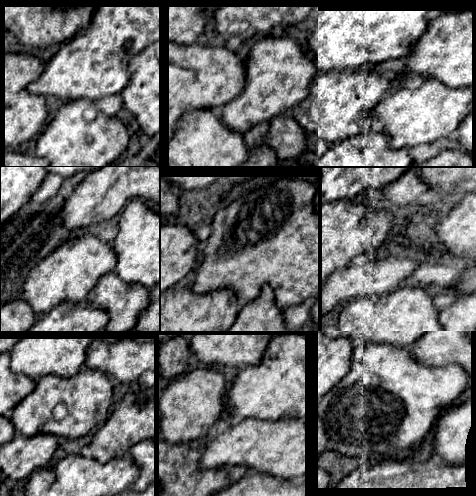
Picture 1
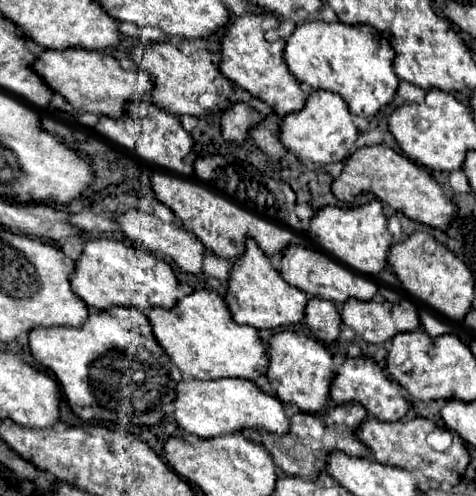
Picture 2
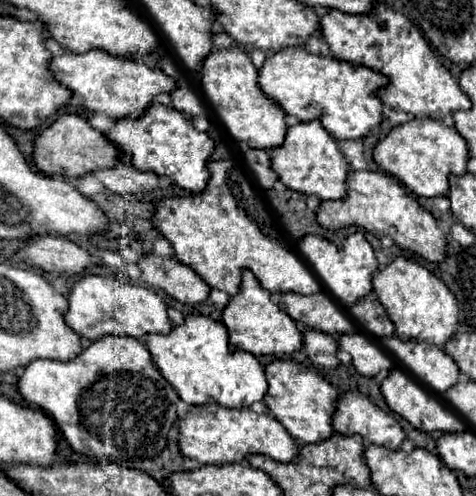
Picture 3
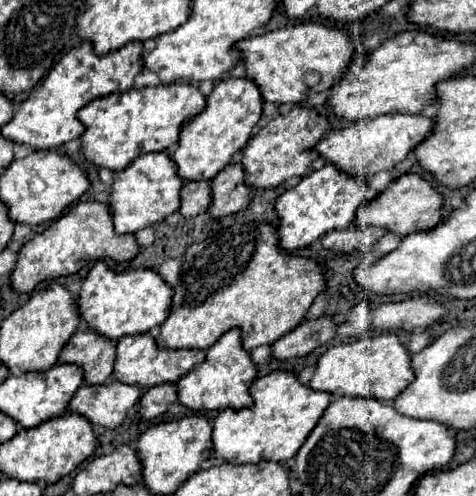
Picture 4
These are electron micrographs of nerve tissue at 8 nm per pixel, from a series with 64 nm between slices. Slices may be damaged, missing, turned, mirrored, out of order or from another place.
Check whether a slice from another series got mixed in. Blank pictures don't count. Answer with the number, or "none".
none

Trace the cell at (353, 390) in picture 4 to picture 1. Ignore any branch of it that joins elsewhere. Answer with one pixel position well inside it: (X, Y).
(405, 323)

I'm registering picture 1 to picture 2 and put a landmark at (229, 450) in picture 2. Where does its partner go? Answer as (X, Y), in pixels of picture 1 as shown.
(249, 493)

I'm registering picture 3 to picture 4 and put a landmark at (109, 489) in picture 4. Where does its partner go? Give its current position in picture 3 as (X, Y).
(371, 443)

